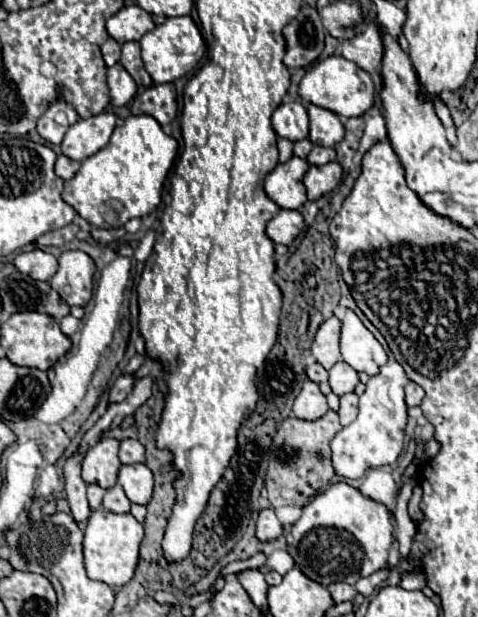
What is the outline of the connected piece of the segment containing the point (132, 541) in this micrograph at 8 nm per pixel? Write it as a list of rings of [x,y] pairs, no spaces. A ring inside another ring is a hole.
[[[98,508],[88,518],[88,526],[84,530],[84,566],[92,580],[102,580],[108,586],[120,588],[130,582],[138,564],[138,550],[142,542],[142,524],[132,514],[114,514],[110,510]]]

